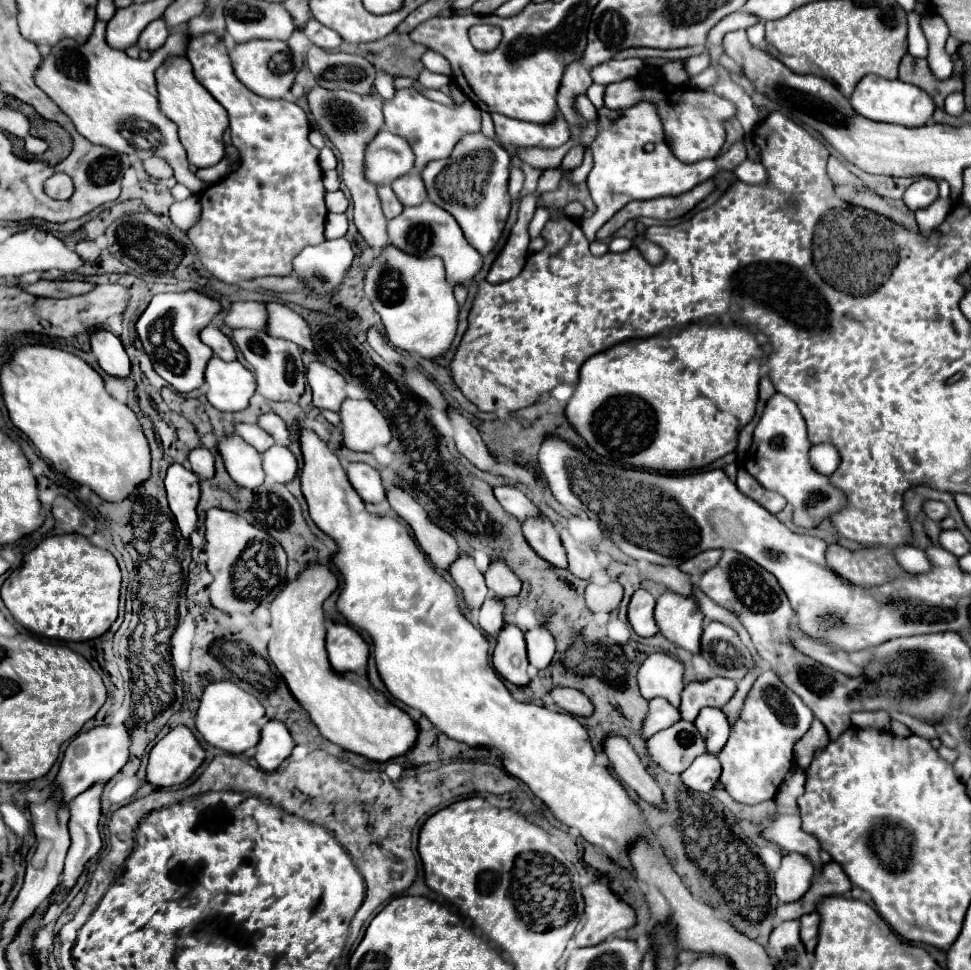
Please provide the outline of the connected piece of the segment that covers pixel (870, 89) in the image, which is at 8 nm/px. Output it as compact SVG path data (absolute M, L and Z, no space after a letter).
M866 75L856 85L856 91L852 93L850 103L856 109L856 113L864 115L866 119L882 121L882 123L898 123L898 125L906 125L906 127L918 127L918 125L928 123L936 111L932 97L924 89L898 81L898 79L890 81L890 79L876 77L876 75Z

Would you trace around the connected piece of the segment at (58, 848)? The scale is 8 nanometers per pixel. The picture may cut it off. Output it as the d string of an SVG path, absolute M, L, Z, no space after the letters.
M48 799L42 803L30 803L30 813L32 813L32 825L34 825L34 833L36 833L36 845L28 851L26 855L26 877L24 877L24 885L8 913L8 919L4 921L4 939L12 939L18 933L18 927L40 907L40 903L44 903L50 893L54 891L54 887L58 887L60 883L60 875L64 869L64 857L68 853L70 847L70 835L68 835L68 805L60 807L60 803L56 803L56 799Z

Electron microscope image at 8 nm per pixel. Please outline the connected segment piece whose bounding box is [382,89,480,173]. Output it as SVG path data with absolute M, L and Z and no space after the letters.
M400 89L390 101L384 101L384 125L394 135L400 135L408 141L416 155L414 169L420 173L432 159L446 159L452 153L452 147L468 133L480 131L480 109L466 101L462 105L442 105L422 97L416 89Z

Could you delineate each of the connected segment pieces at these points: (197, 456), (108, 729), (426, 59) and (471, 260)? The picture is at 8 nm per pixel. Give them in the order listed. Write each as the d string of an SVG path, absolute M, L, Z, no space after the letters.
M204 447L194 449L190 451L190 467L198 477L210 479L214 475L214 455Z
M120 723L122 727L116 729L116 725L100 725L90 731L82 731L76 735L76 739L68 745L58 777L54 781L54 791L62 791L62 801L68 803L82 791L86 791L90 785L98 781L112 779L128 761L128 747L132 743L130 729Z
M426 49L426 53L422 55L422 63L426 69L434 71L434 73L442 73L442 75L448 75L452 77L450 73L450 63L444 59L444 55L440 55L438 51L434 49Z
M426 201L418 207L406 207L398 217L388 221L390 245L414 257L440 257L446 265L450 285L466 285L482 269L482 255L466 241L456 219L442 207Z

